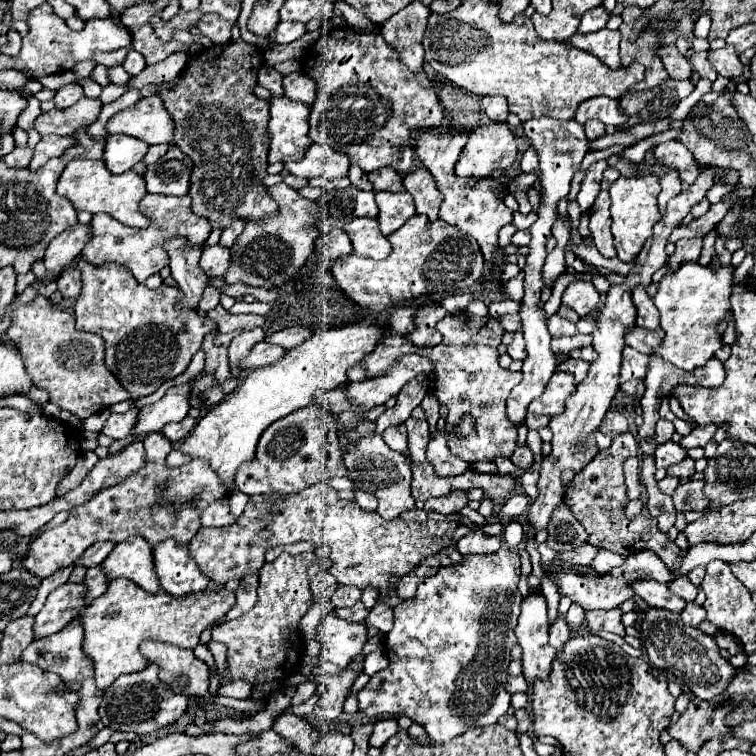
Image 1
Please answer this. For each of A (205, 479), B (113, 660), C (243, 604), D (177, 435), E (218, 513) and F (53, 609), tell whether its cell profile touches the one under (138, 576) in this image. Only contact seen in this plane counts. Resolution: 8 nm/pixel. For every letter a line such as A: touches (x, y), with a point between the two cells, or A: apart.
A: touches (137, 535)
B: touches (136, 585)
C: apart
D: apart
E: apart
F: apart

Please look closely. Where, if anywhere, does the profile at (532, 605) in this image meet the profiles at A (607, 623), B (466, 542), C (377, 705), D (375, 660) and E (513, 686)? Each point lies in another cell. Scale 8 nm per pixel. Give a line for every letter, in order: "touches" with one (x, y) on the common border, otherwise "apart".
A: apart
B: apart
C: touches (517, 622)
D: apart
E: touches (524, 679)

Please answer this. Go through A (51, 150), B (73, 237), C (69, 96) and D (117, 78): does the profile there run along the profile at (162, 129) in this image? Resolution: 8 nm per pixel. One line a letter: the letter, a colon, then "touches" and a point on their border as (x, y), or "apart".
A: apart
B: apart
C: apart
D: apart

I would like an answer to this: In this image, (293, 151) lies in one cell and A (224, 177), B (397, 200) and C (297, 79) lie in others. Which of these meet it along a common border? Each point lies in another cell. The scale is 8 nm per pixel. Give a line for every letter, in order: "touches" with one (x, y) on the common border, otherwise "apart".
A: touches (269, 133)
B: apart
C: touches (296, 101)

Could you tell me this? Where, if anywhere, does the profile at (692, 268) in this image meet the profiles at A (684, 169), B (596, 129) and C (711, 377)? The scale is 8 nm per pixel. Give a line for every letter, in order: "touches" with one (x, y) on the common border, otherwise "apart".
A: apart
B: apart
C: touches (702, 364)

